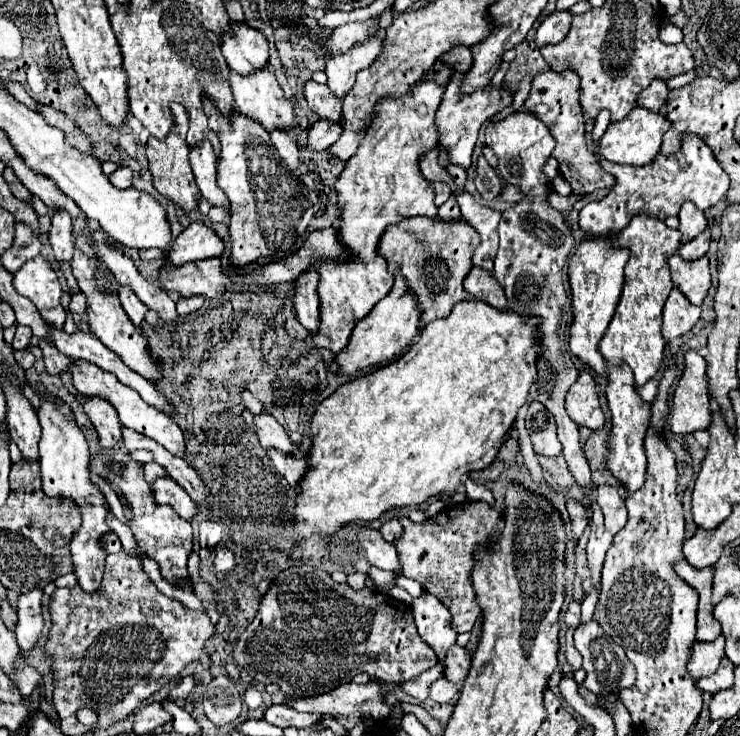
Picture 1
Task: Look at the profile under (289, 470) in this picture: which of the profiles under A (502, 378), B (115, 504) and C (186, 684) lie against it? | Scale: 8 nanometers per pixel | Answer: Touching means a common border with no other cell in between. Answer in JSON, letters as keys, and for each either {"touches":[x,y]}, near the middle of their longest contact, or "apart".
{"A":{"touches":[305,474]},"B":"apart","C":"apart"}

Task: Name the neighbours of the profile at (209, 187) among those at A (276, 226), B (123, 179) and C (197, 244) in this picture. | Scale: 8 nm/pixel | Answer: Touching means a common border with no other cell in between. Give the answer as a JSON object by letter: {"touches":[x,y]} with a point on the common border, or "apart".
{"A":{"touches":[221,188]},"B":"apart","C":"apart"}

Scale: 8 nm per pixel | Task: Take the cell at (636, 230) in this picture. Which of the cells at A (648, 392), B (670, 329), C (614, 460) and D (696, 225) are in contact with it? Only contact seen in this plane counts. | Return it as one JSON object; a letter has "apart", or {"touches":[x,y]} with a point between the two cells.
{"A":{"touches":[651,378]},"B":{"touches":[661,315]},"C":{"touches":[630,370]},"D":{"touches":[680,237]}}

